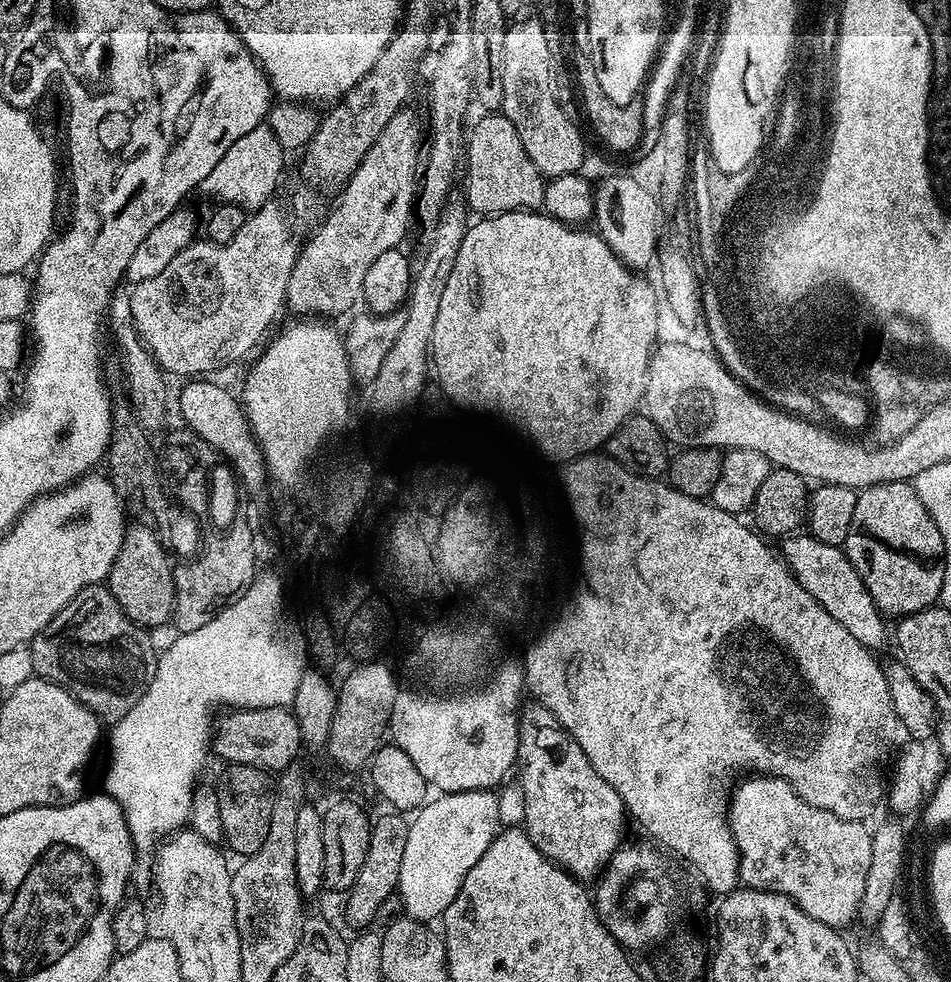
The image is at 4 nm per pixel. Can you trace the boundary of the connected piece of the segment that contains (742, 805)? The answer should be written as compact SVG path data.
M752 774L741 779L731 793L728 825L740 855L740 884L743 887L786 894L810 914L810 918L837 930L844 930L851 920L857 919L862 890L866 890L866 870L870 870L872 832L867 823L843 820L838 814L830 814L830 810L810 806L780 776Z

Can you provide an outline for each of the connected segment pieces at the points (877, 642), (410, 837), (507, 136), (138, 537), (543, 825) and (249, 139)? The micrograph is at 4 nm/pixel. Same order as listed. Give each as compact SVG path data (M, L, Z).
M810 534L789 535L783 544L784 563L792 571L794 578L798 578L806 594L818 601L826 614L830 614L830 618L835 618L840 625L846 626L846 630L850 630L850 634L854 634L854 638L858 638L858 642L862 642L862 646L869 650L877 650L876 648L882 647L887 640L889 643L890 628L884 625L886 617L874 602L874 598L870 598L866 582L858 578L858 570L854 570L843 547L818 542L818 538Z
M495 791L457 792L435 798L429 799L411 817L398 885L398 900L400 896L404 903L403 915L421 922L432 922L435 916L436 919L443 917L466 874L474 870L474 862L486 854L490 842L494 842L496 833L502 828Z
M484 114L476 125L466 132L466 173L463 177L468 190L466 203L473 213L495 214L498 212L523 212L540 210L544 207L544 186L546 177L530 162L530 154L522 150L522 138L518 138L518 130L514 130L514 122L502 114Z
M147 523L144 524L136 524L133 526L125 527L124 530L124 541L122 542L120 549L118 550L118 556L114 558L114 564L112 569L108 571L108 578L106 581L106 587L108 592L111 594L113 598L118 602L118 606L122 609L129 618L135 623L139 624L141 628L145 630L153 630L152 628L160 628L164 623L169 623L172 620L172 607L174 606L174 564L170 559L168 552L166 552L163 546L160 544L160 540L156 535L155 531Z
M528 702L520 713L518 782L526 794L523 829L540 853L581 882L592 882L625 843L626 809L618 790L590 766L574 738L540 704Z
M266 122L260 124L226 150L217 166L203 180L201 193L223 203L236 204L245 213L256 212L276 194L284 168L284 156L286 150L278 142L272 128Z

